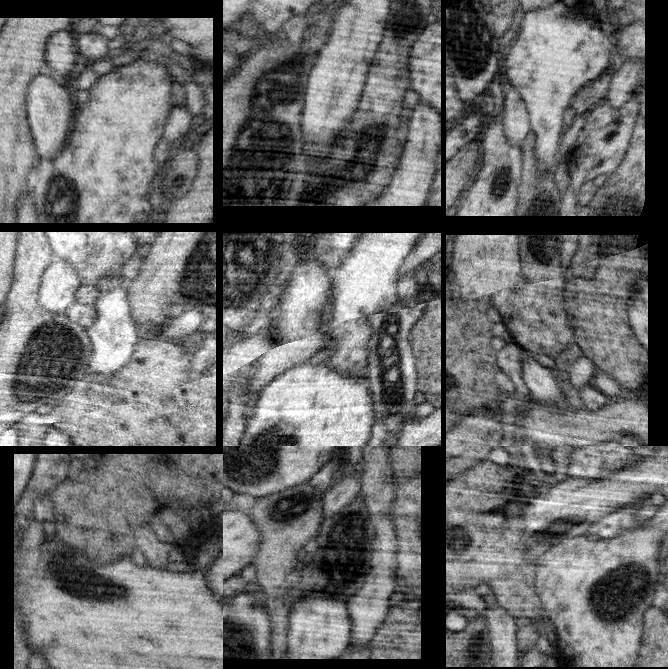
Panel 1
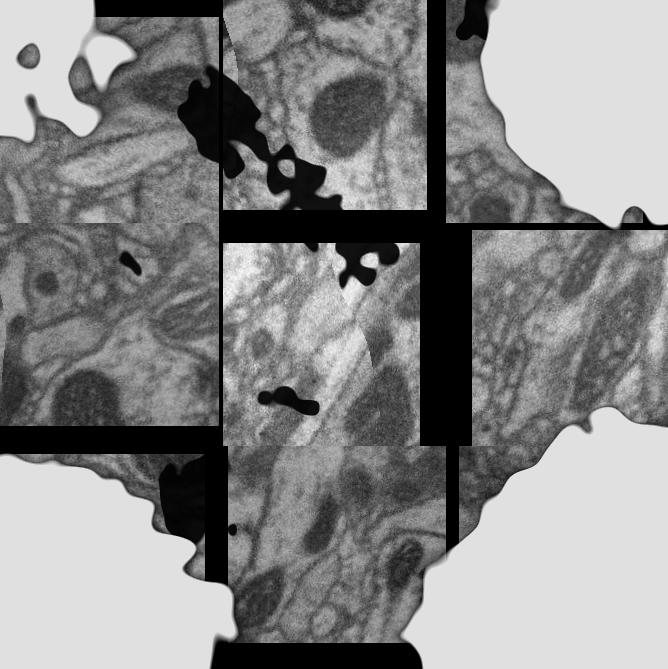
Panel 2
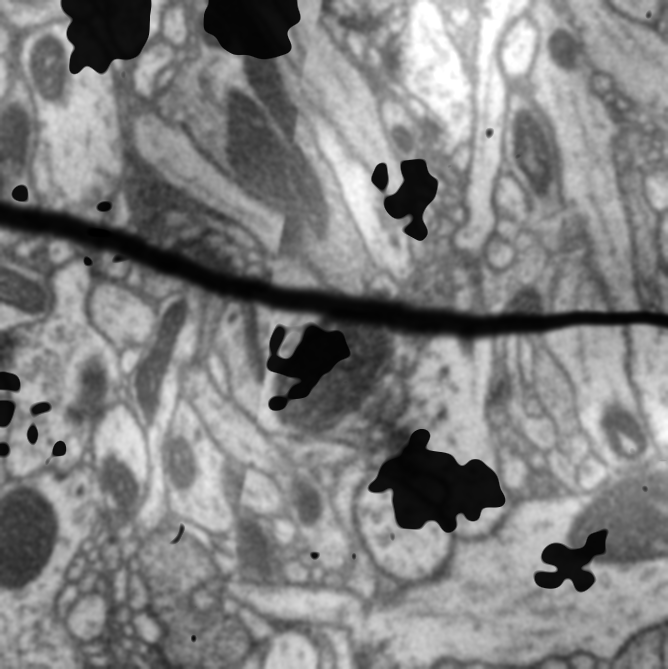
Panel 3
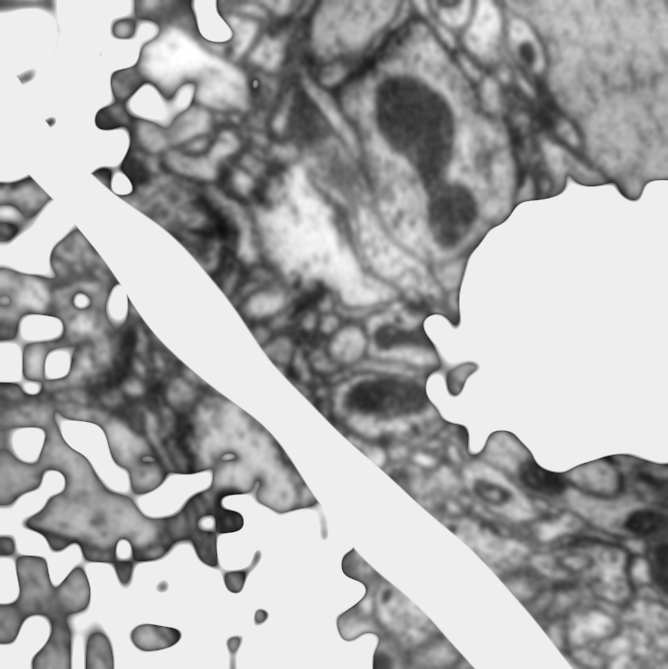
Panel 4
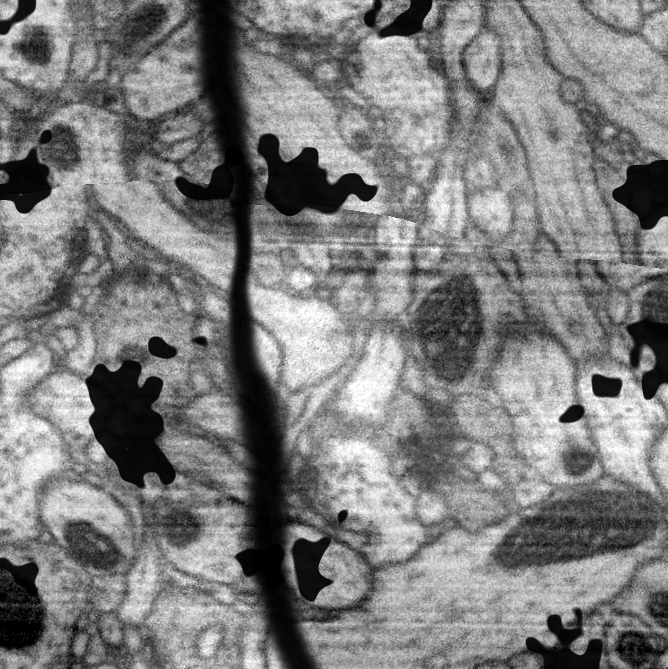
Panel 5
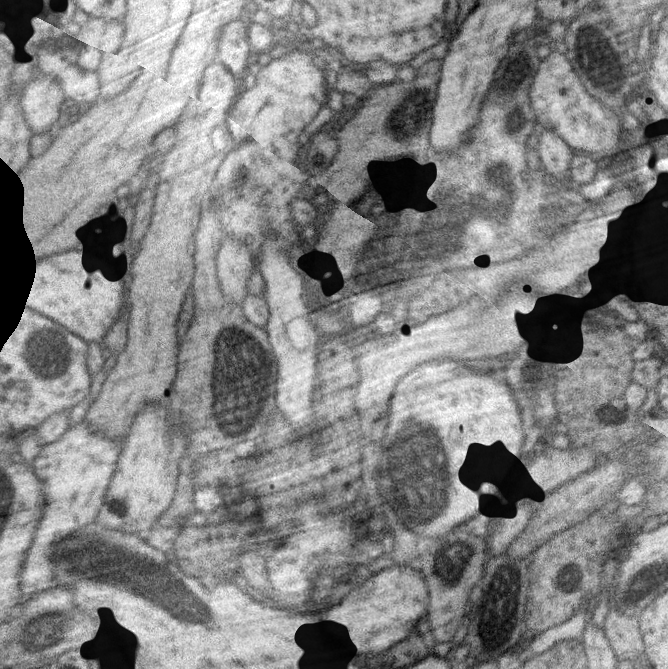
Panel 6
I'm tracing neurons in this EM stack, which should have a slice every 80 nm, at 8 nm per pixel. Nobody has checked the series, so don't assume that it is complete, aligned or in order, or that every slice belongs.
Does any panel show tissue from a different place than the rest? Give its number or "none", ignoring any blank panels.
4

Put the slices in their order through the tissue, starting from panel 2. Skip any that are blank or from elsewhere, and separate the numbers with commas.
2, 3, 5, 6, 1

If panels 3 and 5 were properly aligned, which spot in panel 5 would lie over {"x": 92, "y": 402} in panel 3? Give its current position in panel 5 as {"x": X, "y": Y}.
{"x": 46, "y": 490}

